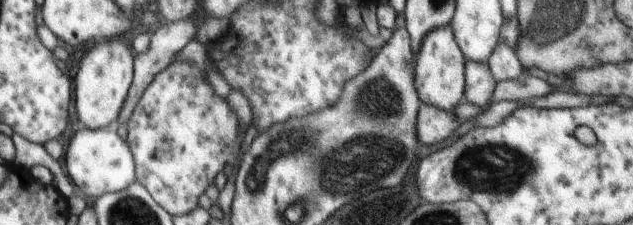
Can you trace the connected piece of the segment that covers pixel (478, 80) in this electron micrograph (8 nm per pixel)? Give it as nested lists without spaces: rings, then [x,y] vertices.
[[[466,60],[465,100],[486,107],[495,91],[496,82],[488,62]]]

